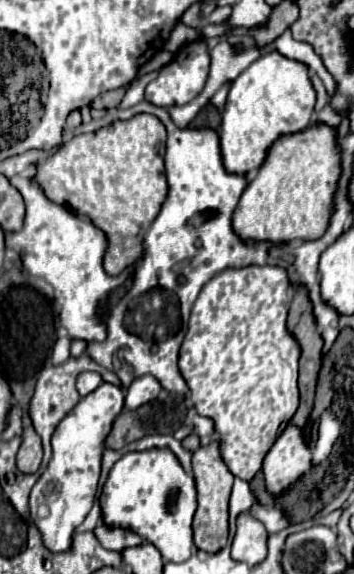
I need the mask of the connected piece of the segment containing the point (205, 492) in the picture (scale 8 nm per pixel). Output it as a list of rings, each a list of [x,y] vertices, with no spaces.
[[[212,441],[206,447],[200,447],[192,455],[192,471],[198,491],[198,509],[194,513],[194,545],[202,551],[216,553],[220,551],[228,541],[228,499],[232,489],[232,473],[228,473],[228,467],[224,461],[220,461],[220,451],[216,441]]]

